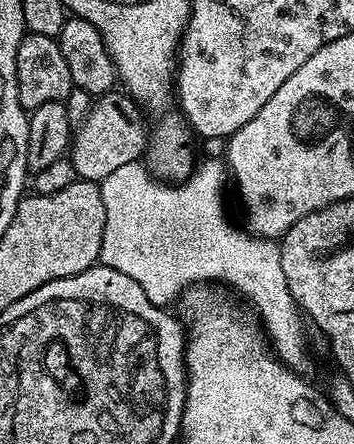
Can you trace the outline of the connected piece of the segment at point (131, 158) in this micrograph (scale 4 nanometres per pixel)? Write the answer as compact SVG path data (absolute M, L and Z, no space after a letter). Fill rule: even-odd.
M123 91L99 94L91 102L85 119L75 126L70 146L70 160L77 178L81 181L101 182L125 163L140 161L145 156L149 126L144 126L145 114L141 106Z

